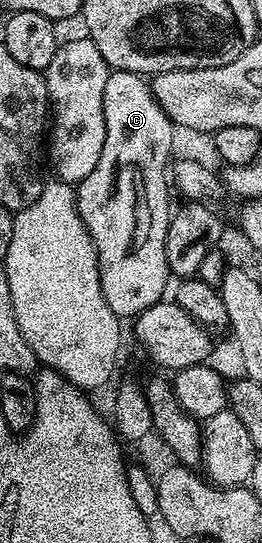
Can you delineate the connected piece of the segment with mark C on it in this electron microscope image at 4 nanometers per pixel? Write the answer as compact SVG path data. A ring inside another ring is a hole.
M120 69L111 71L106 80L104 121L105 143L101 157L93 171L77 185L75 206L98 253L100 285L105 302L120 319L134 319L164 300L167 281L172 280L169 263L165 259L165 235L173 212L173 204L167 198L167 181L169 185L171 144L175 141L177 129L156 103L148 78Z

